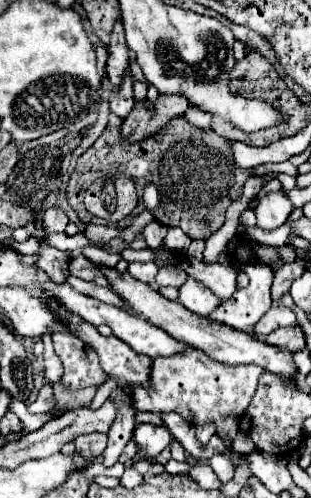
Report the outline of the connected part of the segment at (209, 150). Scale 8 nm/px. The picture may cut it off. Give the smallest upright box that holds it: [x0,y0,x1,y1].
[64,115,250,239]

